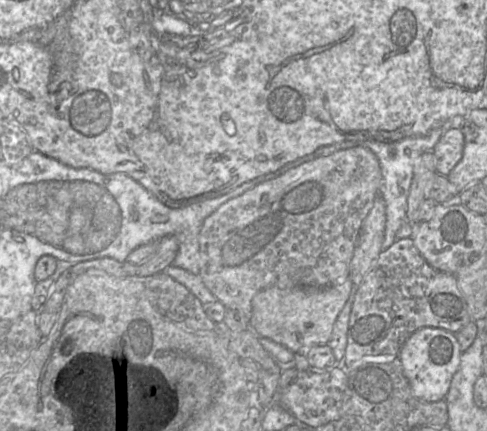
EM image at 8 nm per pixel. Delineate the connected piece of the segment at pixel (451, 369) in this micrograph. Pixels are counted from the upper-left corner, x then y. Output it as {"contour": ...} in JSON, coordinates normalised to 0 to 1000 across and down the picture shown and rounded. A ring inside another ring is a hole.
{"contour":[[[869,759],[838,782],[815,831],[850,921],[875,933],[899,933],[912,928],[920,912],[928,877],[945,849],[947,824],[949,812],[932,773],[895,759]]]}

